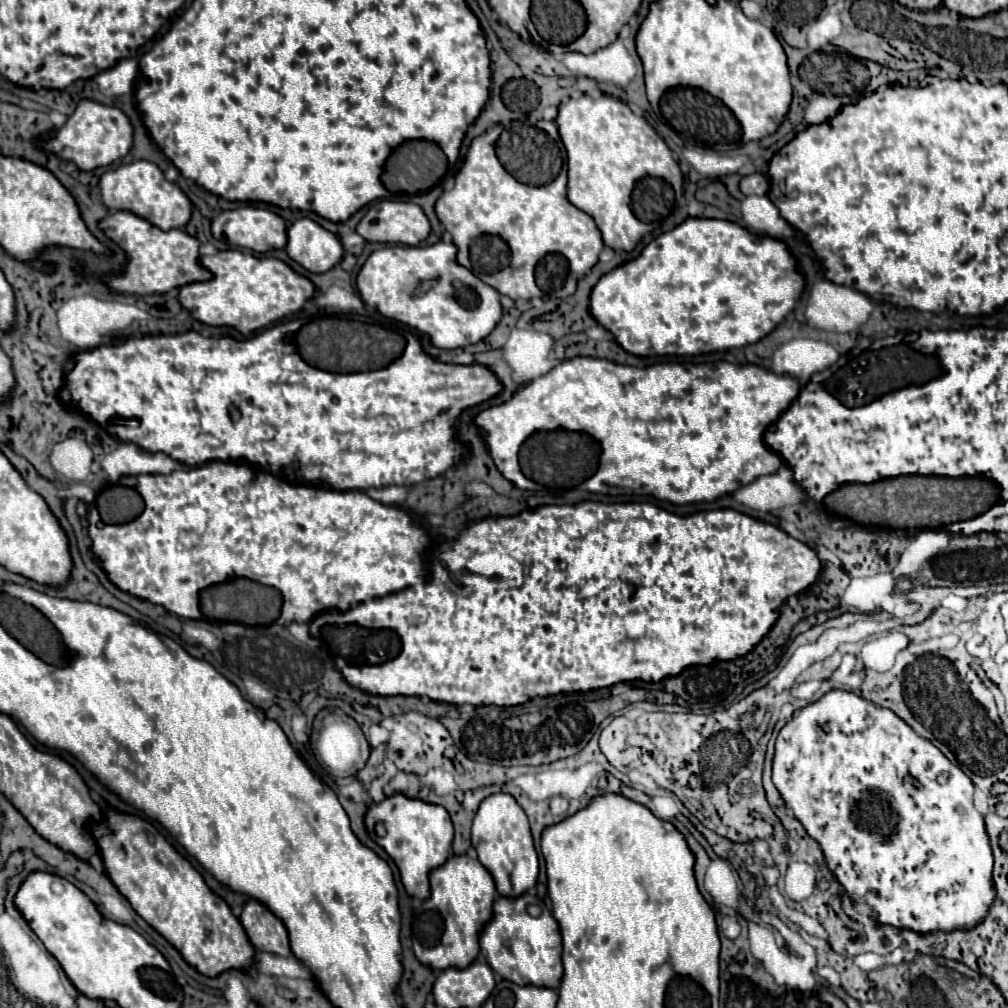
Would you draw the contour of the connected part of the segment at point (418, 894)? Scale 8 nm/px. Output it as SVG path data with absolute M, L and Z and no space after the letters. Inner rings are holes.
M403 794L385 798L381 804L373 804L367 814L367 828L373 840L393 858L399 868L401 882L409 896L427 900L429 898L429 872L435 866L447 862L453 842L453 826L447 810L443 806L425 804L421 800L411 800Z

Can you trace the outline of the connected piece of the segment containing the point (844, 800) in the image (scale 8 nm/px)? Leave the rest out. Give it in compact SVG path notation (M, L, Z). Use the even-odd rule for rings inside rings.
M831 690L817 702L797 710L775 740L773 784L779 790L785 808L821 846L831 874L835 874L835 880L843 886L849 900L853 904L867 902L873 908L877 924L931 934L971 930L987 916L987 910L995 900L995 886L991 882L993 852L983 814L973 806L975 786L959 766L927 738L915 734L915 730L893 710L875 706L865 698L843 690ZM939 772L949 772L947 784L935 782ZM869 790L873 794L883 790L889 796L893 810L899 812L895 834L869 832L895 822L895 814L891 814L887 806L879 806L879 802L859 802L855 812L855 800L867 796Z

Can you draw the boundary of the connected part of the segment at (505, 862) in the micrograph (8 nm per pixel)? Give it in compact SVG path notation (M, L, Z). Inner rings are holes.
M493 794L481 802L473 820L471 840L473 848L477 850L479 862L491 872L497 892L501 896L507 894L507 898L519 898L519 894L525 894L537 884L539 860L533 846L533 836L529 830L527 816L513 796Z

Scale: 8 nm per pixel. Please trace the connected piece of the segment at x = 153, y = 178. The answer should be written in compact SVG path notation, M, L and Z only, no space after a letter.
M137 160L125 166L119 166L117 170L109 170L99 180L103 204L109 210L127 210L133 212L151 224L155 224L161 230L173 230L173 228L185 228L185 224L191 218L193 204L189 198L181 192L181 188L175 182L169 182L161 168L147 160Z

